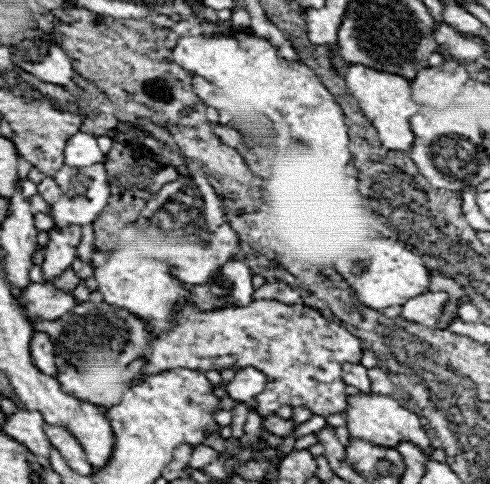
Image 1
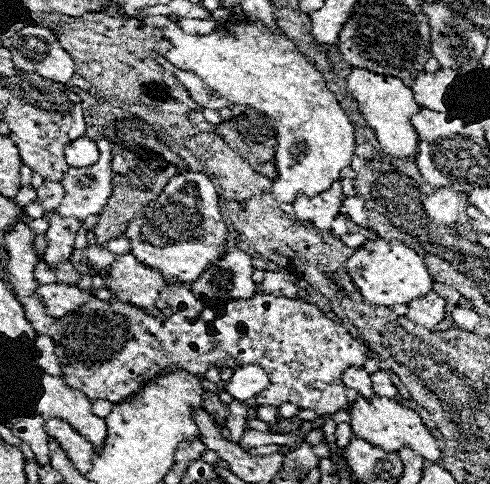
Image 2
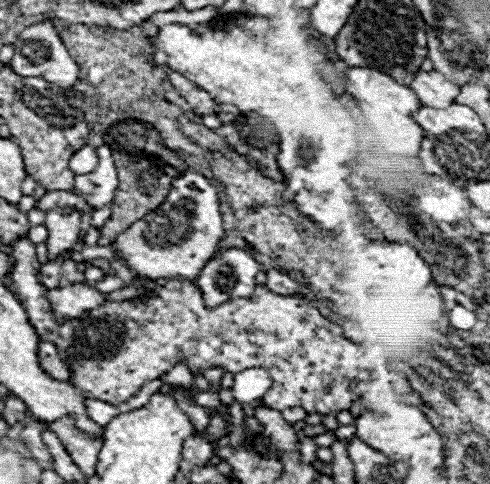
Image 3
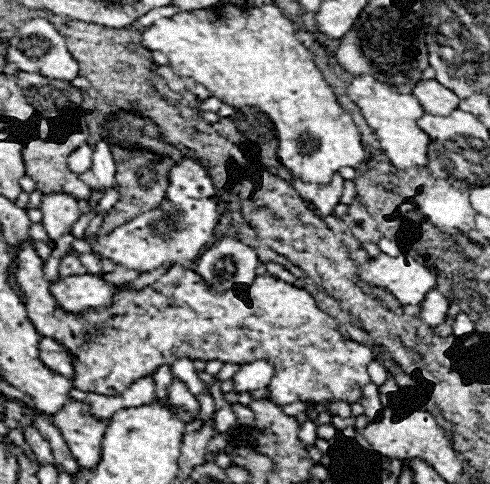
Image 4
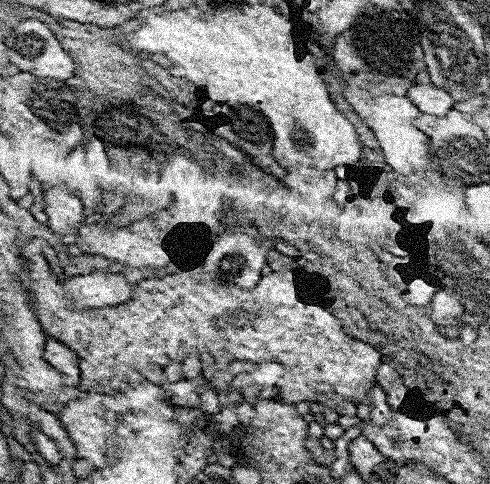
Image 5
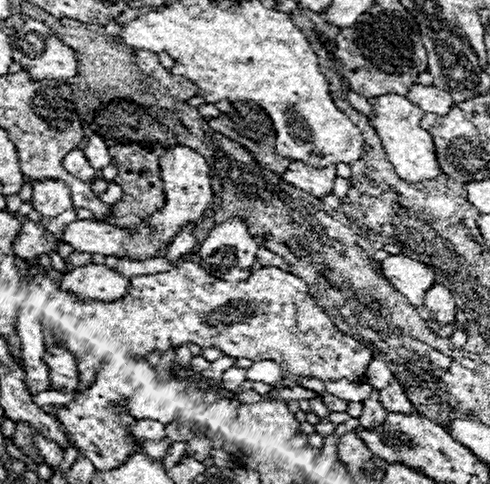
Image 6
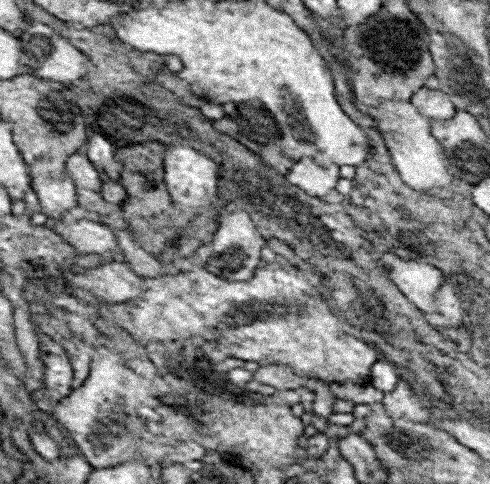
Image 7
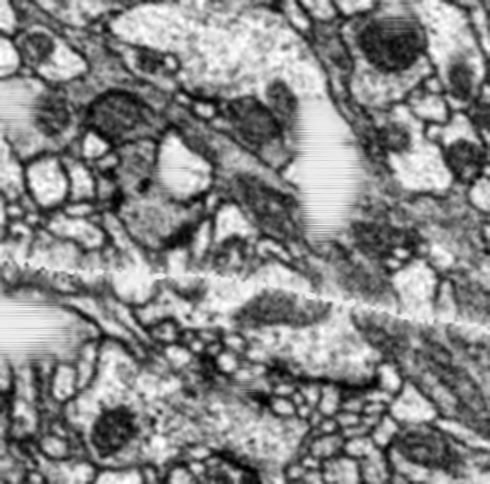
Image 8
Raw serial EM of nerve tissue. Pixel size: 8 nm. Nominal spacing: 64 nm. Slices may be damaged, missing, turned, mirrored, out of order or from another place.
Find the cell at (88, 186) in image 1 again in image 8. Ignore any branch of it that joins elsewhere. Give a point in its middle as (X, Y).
(93, 146)

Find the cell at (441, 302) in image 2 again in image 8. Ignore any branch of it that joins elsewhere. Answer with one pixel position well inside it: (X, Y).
(447, 304)

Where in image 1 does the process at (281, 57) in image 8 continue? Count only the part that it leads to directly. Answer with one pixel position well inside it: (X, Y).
(313, 141)

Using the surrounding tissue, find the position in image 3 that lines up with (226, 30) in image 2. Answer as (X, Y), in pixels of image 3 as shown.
(228, 35)

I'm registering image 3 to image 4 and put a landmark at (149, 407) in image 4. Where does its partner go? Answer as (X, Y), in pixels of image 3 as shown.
(151, 412)

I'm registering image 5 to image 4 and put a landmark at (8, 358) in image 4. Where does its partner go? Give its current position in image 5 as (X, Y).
(13, 359)

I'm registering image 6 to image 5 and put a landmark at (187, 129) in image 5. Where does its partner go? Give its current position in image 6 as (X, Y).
(188, 127)

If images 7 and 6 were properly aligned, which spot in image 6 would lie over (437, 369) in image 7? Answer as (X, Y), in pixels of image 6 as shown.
(433, 366)

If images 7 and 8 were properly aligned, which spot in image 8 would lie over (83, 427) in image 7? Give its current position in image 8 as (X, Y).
(89, 428)

